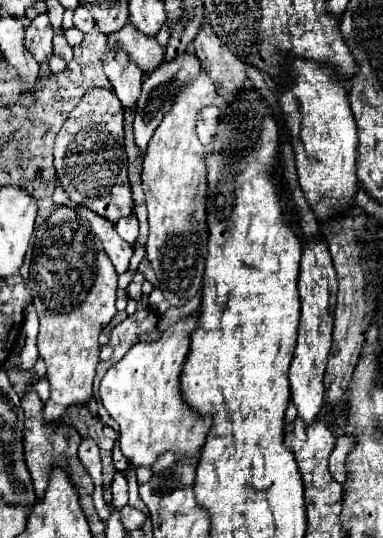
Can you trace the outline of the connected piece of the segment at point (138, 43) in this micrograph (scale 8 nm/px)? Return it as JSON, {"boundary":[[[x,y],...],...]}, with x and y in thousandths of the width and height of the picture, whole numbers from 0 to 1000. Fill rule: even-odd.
{"boundary":[[[339,43],[324,46],[324,54],[282,65],[282,91],[324,95],[334,110],[376,136],[397,136],[428,110],[428,91],[407,80],[407,72],[376,69],[376,61],[355,61]]]}

